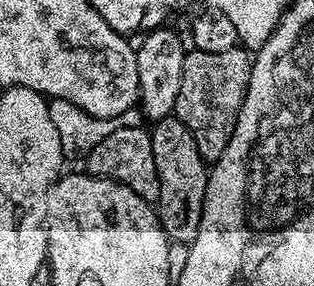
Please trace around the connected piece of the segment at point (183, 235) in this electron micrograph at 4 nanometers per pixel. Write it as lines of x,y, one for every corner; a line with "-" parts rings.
174,114
154,121
150,133
153,142
153,162
157,162
159,179
159,223
165,230
168,241
190,245
201,226
209,175
208,165
197,150
197,142
193,142
193,134
189,134
189,126
185,126
185,122
181,122

